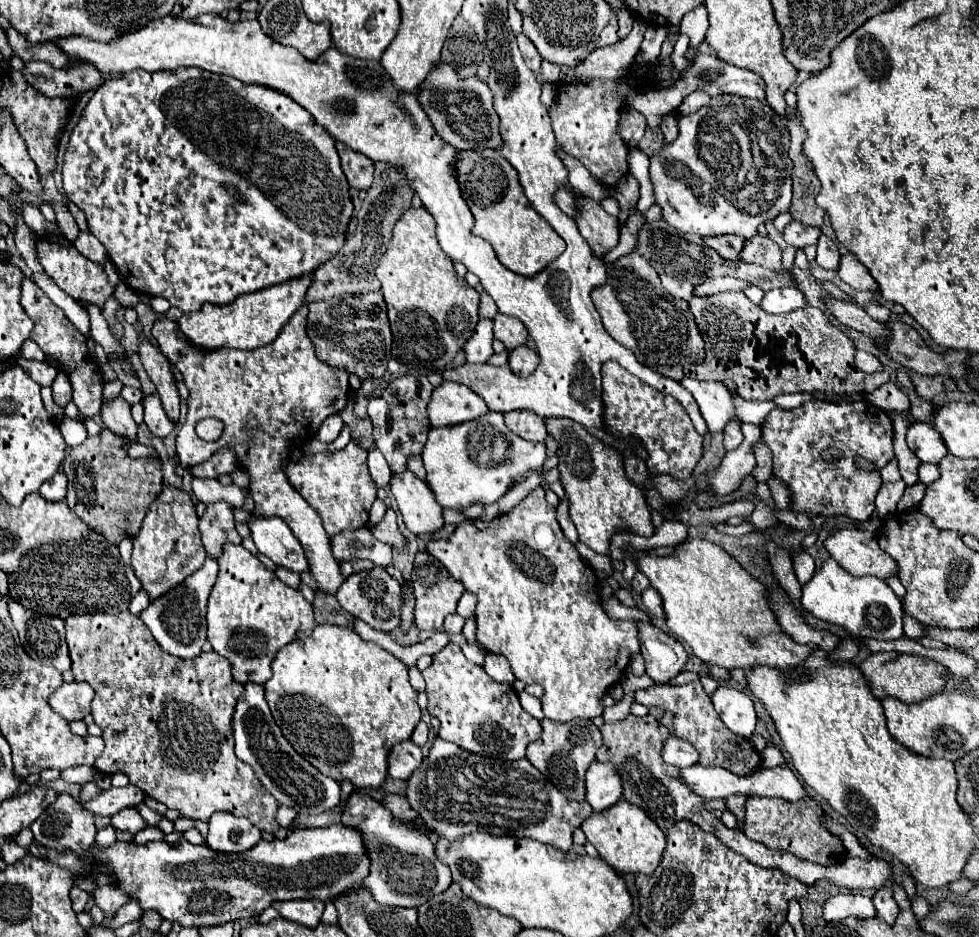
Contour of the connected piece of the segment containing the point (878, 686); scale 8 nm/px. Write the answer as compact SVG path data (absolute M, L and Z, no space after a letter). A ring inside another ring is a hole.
M877 652L871 654L867 660L859 664L861 674L867 678L867 684L871 688L871 694L877 700L883 700L885 696L897 698L905 704L921 702L929 698L931 694L937 694L945 688L945 680L949 676L949 670L933 660L925 660L921 656L911 656L911 654L899 654L899 652Z

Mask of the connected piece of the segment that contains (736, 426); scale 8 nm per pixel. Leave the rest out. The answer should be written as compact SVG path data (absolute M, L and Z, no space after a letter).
M731 420L731 424L727 424L727 428L723 430L723 446L725 450L735 450L741 442L743 442L741 424L739 420Z

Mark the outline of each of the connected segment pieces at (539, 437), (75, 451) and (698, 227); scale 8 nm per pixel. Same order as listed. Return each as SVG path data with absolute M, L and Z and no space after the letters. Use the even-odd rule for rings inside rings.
M513 410L505 414L505 424L515 432L517 436L531 440L531 442L543 442L547 438L547 428L541 416L535 416L531 410Z
M103 428L101 434L69 448L63 460L63 472L69 480L65 498L69 508L85 524L103 532L111 544L119 544L123 536L135 536L139 532L151 502L159 496L163 486L161 460L157 456L131 458L125 452L125 444L129 442Z
M721 94L711 98L709 106L705 106L703 110L683 116L677 116L677 126L679 126L679 136L677 140L673 140L671 144L661 144L657 150L653 150L651 154L651 168L649 168L649 178L653 182L653 190L655 190L655 204L661 208L661 216L663 220L673 226L679 232L689 232L689 234L697 234L697 236L717 236L717 234L737 234L743 238L755 236L757 234L757 226L769 218L775 218L781 212L789 210L791 204L791 158L787 156L789 150L789 132L785 128L785 124L781 122L781 118L763 102L759 100L751 100L751 98L741 98L741 96L731 96L731 94ZM735 148L739 148L739 168L733 168L737 156L735 156Z

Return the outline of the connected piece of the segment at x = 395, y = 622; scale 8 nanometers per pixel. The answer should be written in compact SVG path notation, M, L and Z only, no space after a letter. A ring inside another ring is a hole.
M375 566L373 570L365 570L359 574L351 574L341 584L339 592L335 594L341 608L353 614L355 618L365 620L371 628L379 632L391 632L399 626L399 608L401 608L401 586L397 580L393 580L381 566Z

